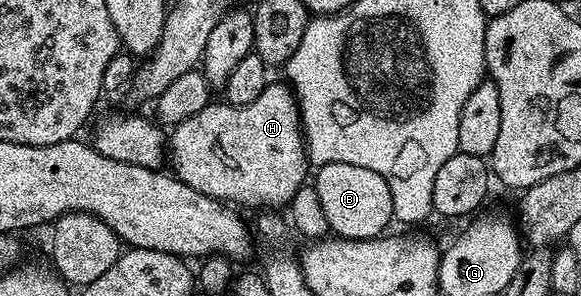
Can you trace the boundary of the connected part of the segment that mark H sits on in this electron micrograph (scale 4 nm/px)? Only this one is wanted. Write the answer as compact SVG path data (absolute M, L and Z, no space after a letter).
M267 84L266 89L260 91L260 99L252 99L252 103L247 105L205 105L196 111L196 115L173 126L168 137L168 157L174 160L173 172L177 177L188 183L188 187L223 203L233 203L235 206L255 205L258 211L278 211L281 205L282 208L289 206L292 195L296 195L296 191L307 184L308 158L298 98L294 96L294 90L289 84L281 84Z

